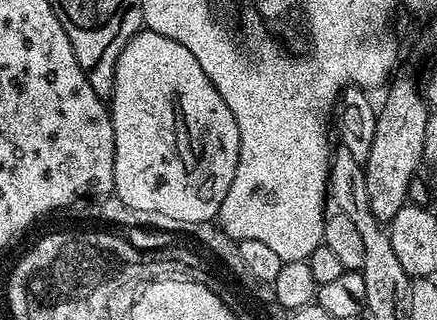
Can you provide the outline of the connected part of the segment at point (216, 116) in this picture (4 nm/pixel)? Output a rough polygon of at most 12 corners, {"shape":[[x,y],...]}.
{"shape":[[140,30],[117,60],[113,194],[212,221],[237,172],[229,104]]}

